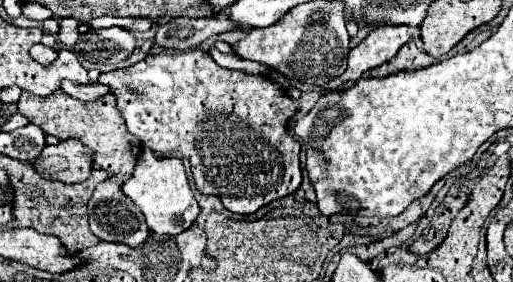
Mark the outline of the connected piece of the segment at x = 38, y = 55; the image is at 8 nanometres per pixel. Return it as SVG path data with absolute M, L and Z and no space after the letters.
M37 43L31 49L31 57L41 65L49 65L49 63L53 63L57 59L57 49L51 49L51 47L45 47L45 45Z

